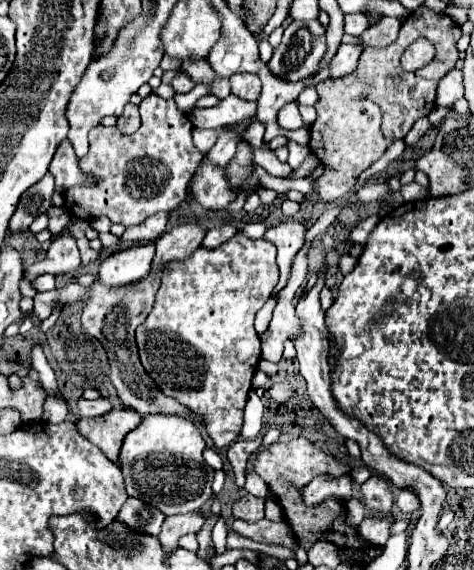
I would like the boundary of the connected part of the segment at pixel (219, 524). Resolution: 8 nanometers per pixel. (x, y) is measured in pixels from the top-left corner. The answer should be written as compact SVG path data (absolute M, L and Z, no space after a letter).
M220 517L212 529L212 541L216 545L216 551L218 553L224 553L226 551L226 533L228 533L228 525L226 525L226 519Z

